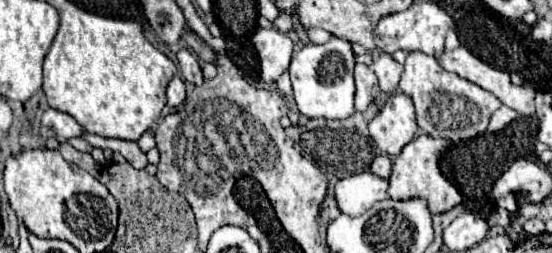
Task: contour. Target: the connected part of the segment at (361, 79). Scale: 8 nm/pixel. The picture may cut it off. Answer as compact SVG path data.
M355 63L354 79L356 86L354 108L356 112L364 112L368 104L372 104L374 98L380 94L378 80L374 72L370 72L370 68L362 63Z

